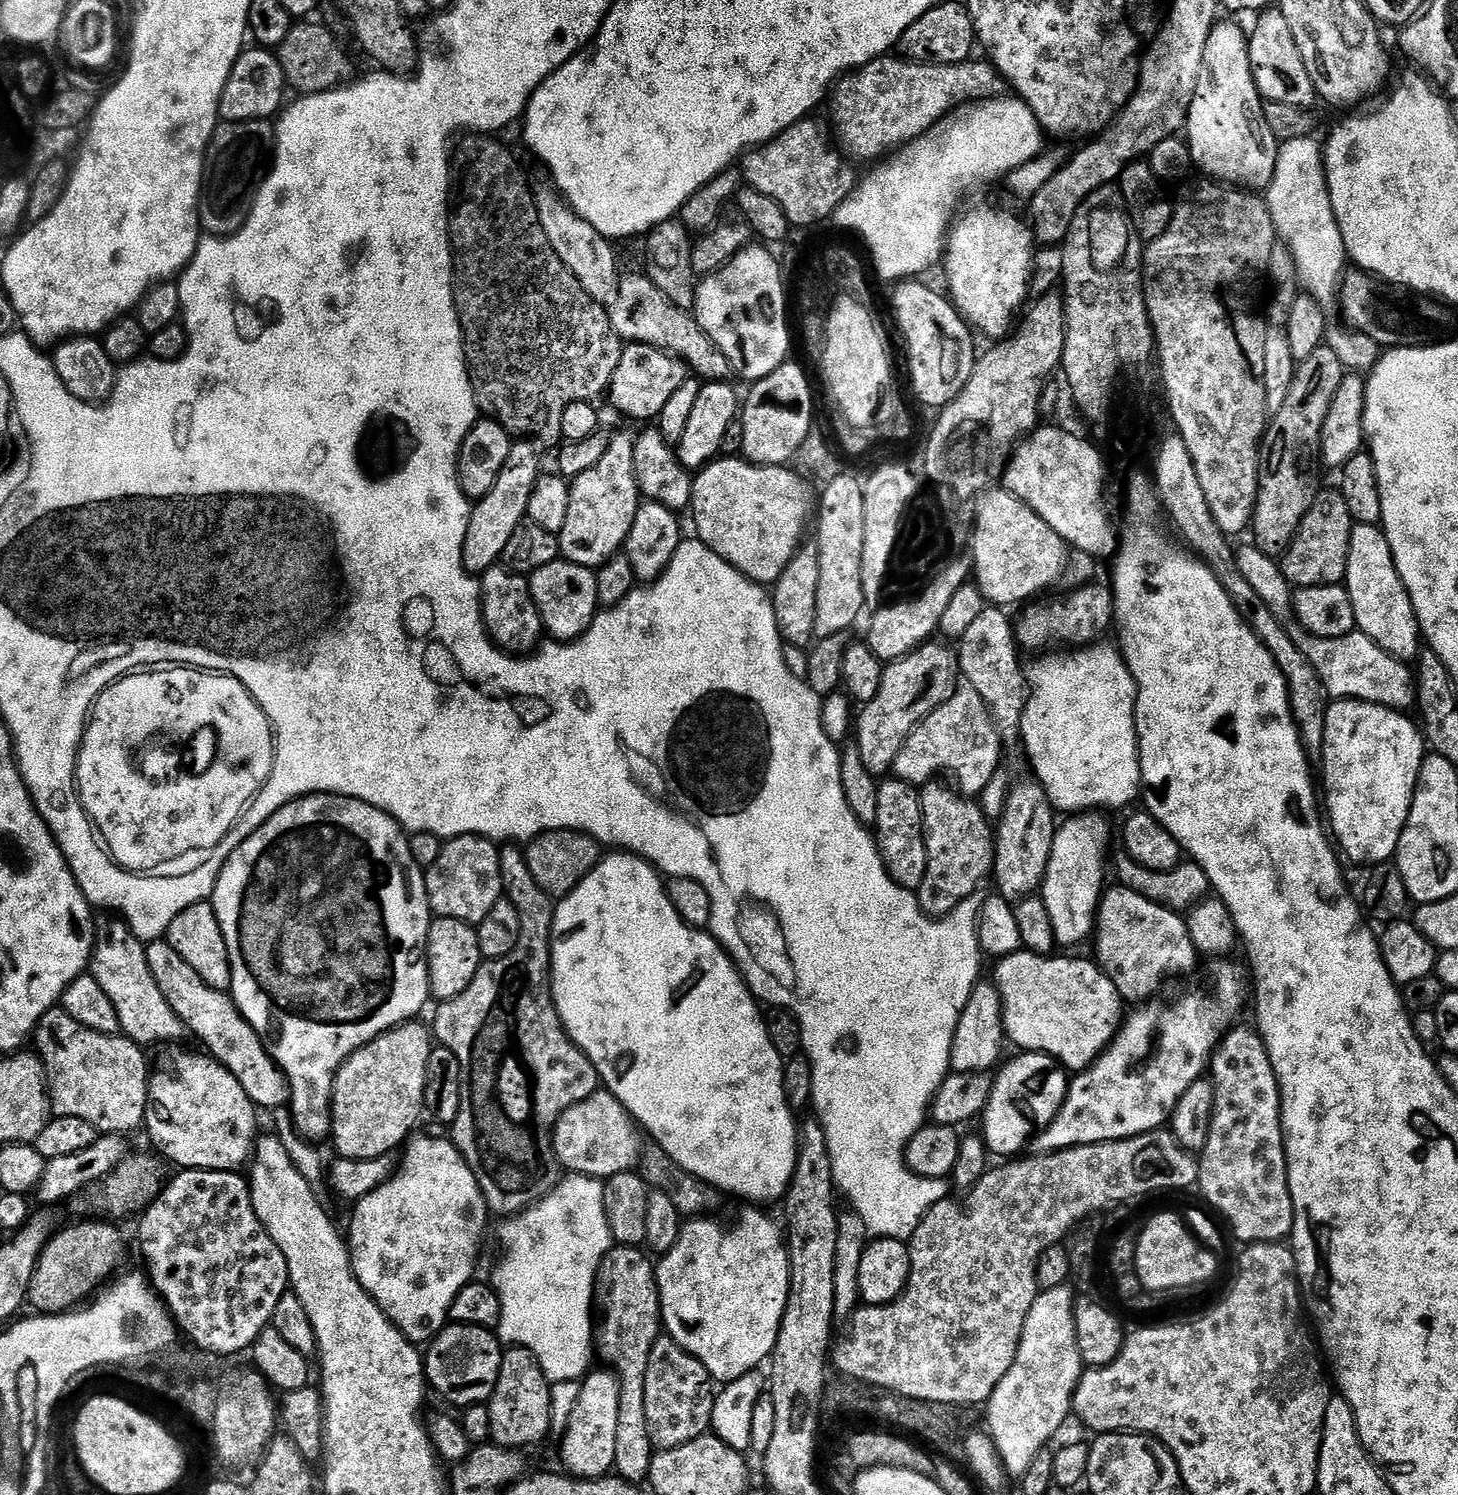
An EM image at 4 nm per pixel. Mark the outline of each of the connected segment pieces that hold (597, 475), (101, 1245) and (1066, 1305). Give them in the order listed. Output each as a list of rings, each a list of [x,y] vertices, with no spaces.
[[[620,432],[609,439],[602,462],[571,481],[570,510],[566,510],[566,526],[562,526],[558,533],[559,555],[593,570],[599,568],[615,552],[623,549],[641,503],[634,474],[634,436],[633,433]]]
[[[92,1223],[96,1224],[72,1224],[62,1229],[40,1251],[27,1298],[27,1303],[33,1304],[37,1313],[67,1312],[91,1297],[113,1275],[111,1272],[119,1264],[120,1255],[124,1252],[124,1240],[119,1230],[112,1225],[115,1223]]]
[[[1065,1286],[1037,1295],[1022,1330],[1014,1366],[1006,1370],[1006,1378],[998,1382],[986,1405],[986,1430],[998,1446],[1004,1471],[1012,1478],[1024,1476],[1026,1470],[1030,1470],[1034,1454],[1049,1447],[1048,1439],[1063,1426],[1064,1419],[1072,1412],[1072,1399],[1082,1365],[1078,1354],[1078,1338],[1074,1334],[1076,1300],[1071,1291],[1071,1287]]]

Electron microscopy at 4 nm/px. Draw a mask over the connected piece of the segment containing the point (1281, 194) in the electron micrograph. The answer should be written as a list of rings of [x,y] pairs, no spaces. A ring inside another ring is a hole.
[[[1303,136],[1281,143],[1278,162],[1274,166],[1274,178],[1266,189],[1266,203],[1274,222],[1277,241],[1288,248],[1293,256],[1299,287],[1321,305],[1328,306],[1331,300],[1333,303],[1334,290],[1339,289],[1346,272],[1344,264],[1348,260],[1348,251],[1344,249],[1342,230],[1338,230],[1338,222],[1334,218],[1334,206],[1330,206],[1328,183],[1324,174],[1324,149],[1319,139],[1316,141],[1312,136]]]

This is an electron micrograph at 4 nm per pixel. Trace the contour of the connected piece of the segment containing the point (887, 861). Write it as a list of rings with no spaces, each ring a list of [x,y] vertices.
[[[888,779],[880,784],[878,790],[878,818],[874,821],[874,846],[880,851],[880,862],[886,866],[889,880],[893,880],[897,888],[919,890],[922,878],[926,878],[926,838],[920,792],[905,780]]]

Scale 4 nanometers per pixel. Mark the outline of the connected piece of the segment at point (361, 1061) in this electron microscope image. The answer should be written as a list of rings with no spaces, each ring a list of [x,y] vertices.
[[[420,1022],[399,1024],[389,1032],[374,1037],[370,1043],[362,1045],[354,1055],[349,1056],[336,1071],[336,1078],[332,1083],[330,1141],[336,1147],[337,1157],[366,1160],[387,1156],[395,1153],[395,1148],[399,1149],[413,1135],[412,1127],[419,1122],[420,1112],[425,1111],[426,1062],[430,1062],[434,1047],[434,1036],[429,1025],[416,1023]]]

